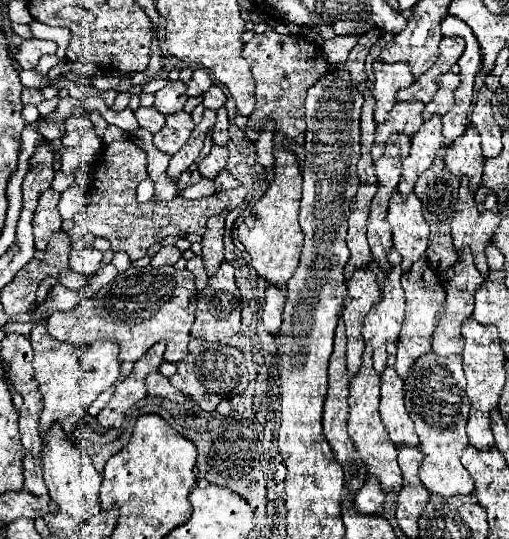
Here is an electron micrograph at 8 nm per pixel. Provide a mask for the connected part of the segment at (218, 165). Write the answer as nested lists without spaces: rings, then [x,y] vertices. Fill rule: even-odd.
[[[212,145],[212,151],[198,163],[198,171],[206,179],[216,179],[228,165],[228,149],[222,145]]]

